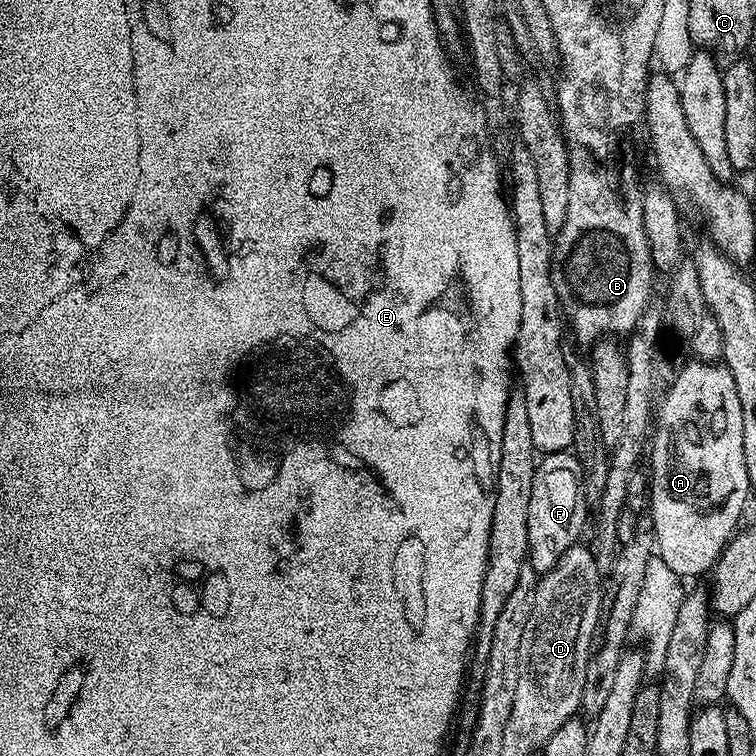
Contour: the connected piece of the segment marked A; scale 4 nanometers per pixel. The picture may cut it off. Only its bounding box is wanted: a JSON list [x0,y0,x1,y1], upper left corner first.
[650,362,748,578]

